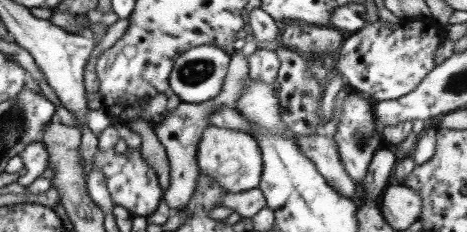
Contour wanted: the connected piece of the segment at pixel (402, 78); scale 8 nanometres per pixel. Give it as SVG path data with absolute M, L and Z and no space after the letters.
M379 18L346 37L335 54L333 71L342 74L347 87L374 102L397 100L413 92L435 65L435 52L442 44L443 27L419 27L408 31L402 22L391 28Z

